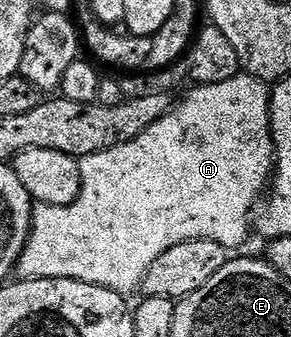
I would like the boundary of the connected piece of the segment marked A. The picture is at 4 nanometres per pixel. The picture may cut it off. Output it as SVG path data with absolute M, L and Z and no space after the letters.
M238 74L227 78L227 82L215 82L214 84L199 84L190 87L185 101L174 103L169 113L159 122L155 122L139 138L135 138L126 144L120 144L117 148L108 148L106 152L96 152L90 156L80 157L81 166L81 192L72 204L63 206L51 206L50 204L37 204L33 209L33 225L29 230L29 241L21 251L17 259L16 275L23 280L82 280L95 286L110 288L113 292L130 294L137 292L141 286L141 279L145 277L145 271L171 246L188 240L210 240L219 242L219 246L236 250L249 236L249 224L251 228L251 216L249 211L257 200L261 191L266 191L271 180L271 173L275 168L273 154L273 138L269 135L269 97L271 88L268 83L248 74Z

